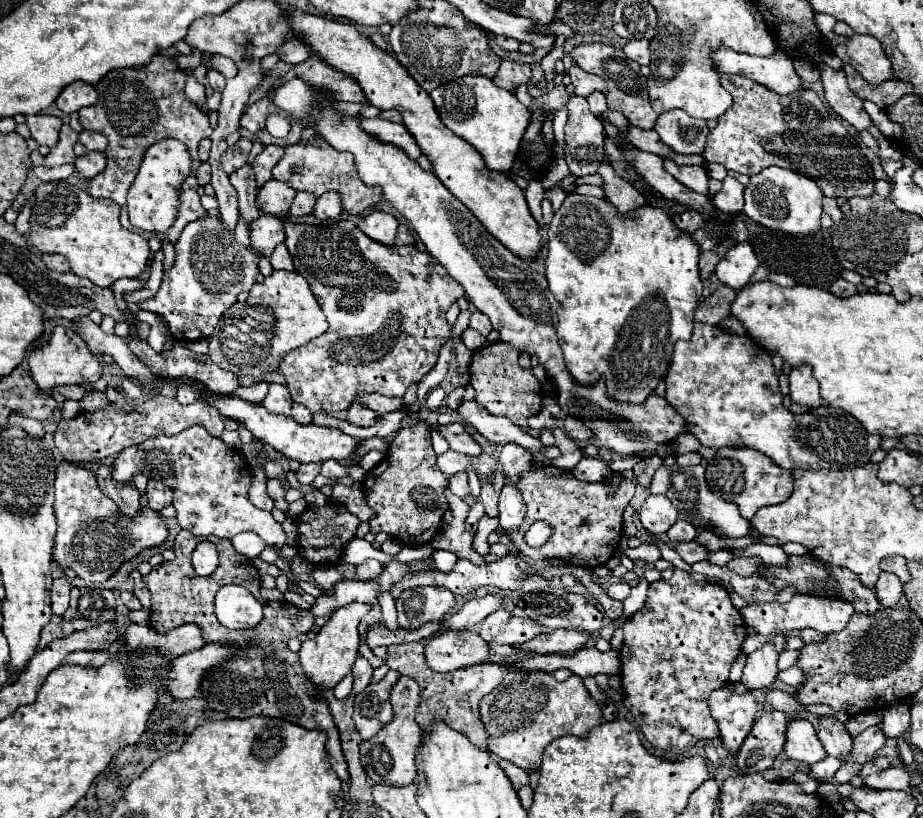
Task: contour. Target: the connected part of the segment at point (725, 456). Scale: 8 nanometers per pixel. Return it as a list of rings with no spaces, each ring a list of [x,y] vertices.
[[[718,448],[714,458],[708,460],[706,480],[712,492],[718,498],[736,504],[742,518],[746,520],[750,520],[762,506],[780,504],[792,494],[792,488],[794,488],[792,472],[782,470],[762,452],[752,450],[752,448]]]

